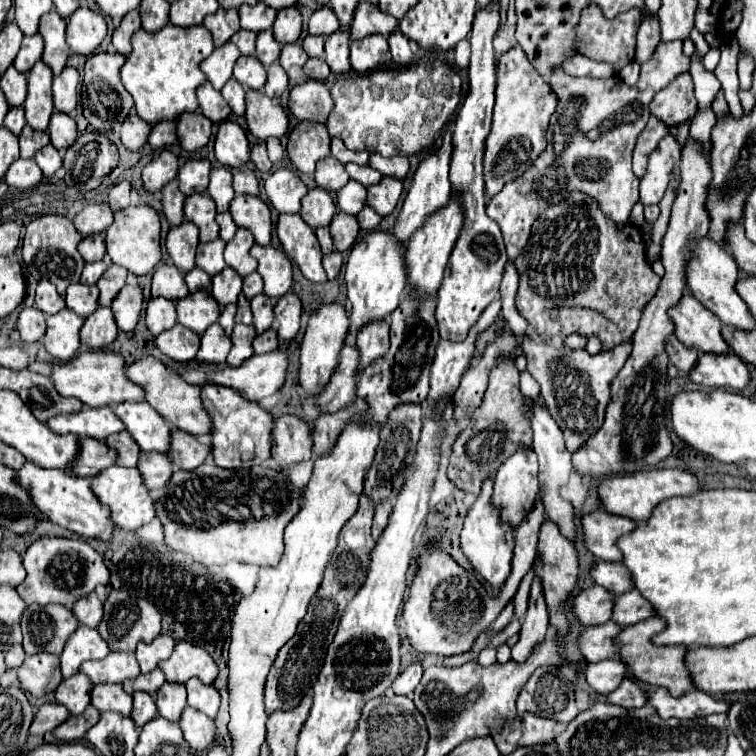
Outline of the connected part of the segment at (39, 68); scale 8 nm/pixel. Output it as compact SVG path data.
M39 61L27 73L27 79L29 79L29 91L23 103L25 119L31 127L35 127L35 131L45 131L53 115L53 93L51 93L53 71L43 61Z

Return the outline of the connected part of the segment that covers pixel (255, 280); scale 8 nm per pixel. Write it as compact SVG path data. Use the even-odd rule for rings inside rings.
M251 273L243 281L245 281L243 283L243 295L247 299L253 299L257 293L263 293L263 279L259 273Z

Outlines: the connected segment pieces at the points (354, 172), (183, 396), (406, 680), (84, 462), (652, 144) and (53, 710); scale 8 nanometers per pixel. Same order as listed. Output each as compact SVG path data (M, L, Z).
M347 163L347 165L345 165L345 169L347 169L349 177L351 177L351 179L355 179L355 181L359 181L363 187L377 185L377 183L381 181L381 177L383 177L379 171L371 169L369 165L367 165L367 167L359 167L359 165L355 165L355 163Z
M141 357L137 359L135 363L131 363L127 367L127 377L143 387L145 391L145 401L155 409L159 411L159 415L163 419L167 419L173 427L181 429L181 431L187 431L199 439L207 437L211 433L211 421L207 419L207 411L203 411L203 405L199 403L199 391L201 387L199 385L189 385L187 381L183 381L177 373L169 371L159 359L155 357Z
M417 663L417 665L409 665L397 679L395 679L395 683L393 683L393 691L395 691L395 695L411 695L413 693L413 689L417 687L417 683L419 683L419 679L421 679L421 673L423 673L423 669L421 669L421 665Z
M83 437L79 439L79 453L69 469L77 477L91 477L109 465L115 465L115 451L103 447L103 441Z
M651 115L645 129L639 133L637 145L633 149L633 171L635 171L635 175L639 175L639 177L645 175L647 159L665 135L669 135L669 129L663 127L663 123L659 123L659 119L655 119L655 115Z
M45 703L39 707L39 711L35 715L35 723L31 725L31 735L49 733L55 727L59 727L61 723L65 723L67 717L69 717L67 707L63 707L59 703Z

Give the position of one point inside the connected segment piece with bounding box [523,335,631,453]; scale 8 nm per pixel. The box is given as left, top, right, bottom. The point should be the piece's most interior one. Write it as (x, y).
(575, 385)

